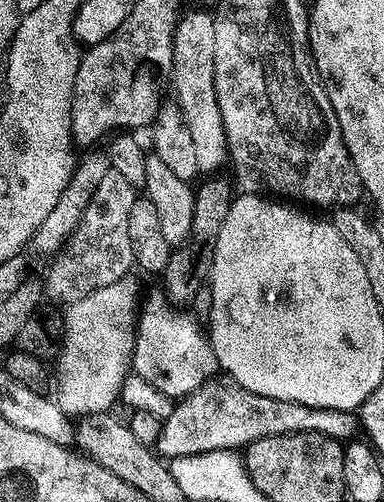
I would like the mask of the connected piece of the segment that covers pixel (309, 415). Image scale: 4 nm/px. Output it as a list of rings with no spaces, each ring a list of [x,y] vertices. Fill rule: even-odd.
[[[234,383],[215,384],[205,384],[190,396],[182,398],[176,404],[179,406],[175,405],[168,416],[162,418],[159,438],[153,444],[154,452],[159,457],[163,459],[188,457],[214,449],[239,451],[262,437],[286,433],[320,433],[326,437],[334,437],[340,443],[356,436],[357,417],[354,412],[310,409],[301,403],[289,403],[257,395]]]

